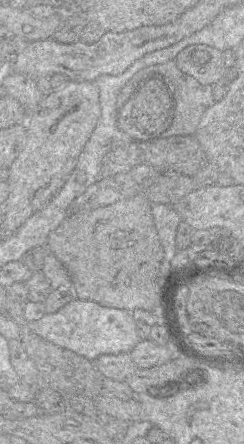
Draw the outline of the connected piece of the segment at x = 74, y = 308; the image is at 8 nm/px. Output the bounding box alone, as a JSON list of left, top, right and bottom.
[27,297,140,362]

